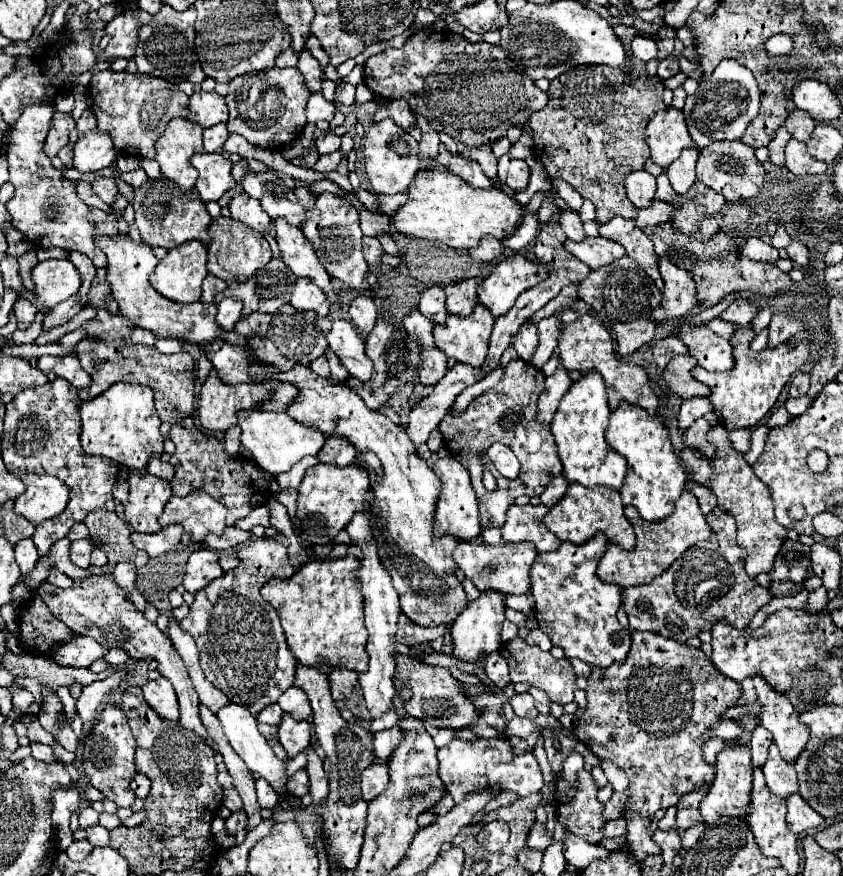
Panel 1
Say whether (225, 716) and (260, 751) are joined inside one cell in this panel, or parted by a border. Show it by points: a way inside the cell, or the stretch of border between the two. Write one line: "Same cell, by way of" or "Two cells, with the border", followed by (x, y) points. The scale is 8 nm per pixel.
Same cell, by way of (246, 730)

